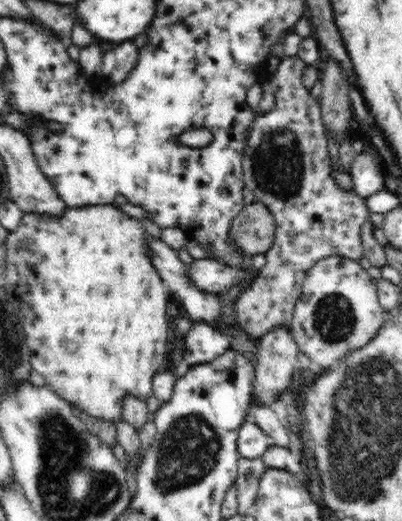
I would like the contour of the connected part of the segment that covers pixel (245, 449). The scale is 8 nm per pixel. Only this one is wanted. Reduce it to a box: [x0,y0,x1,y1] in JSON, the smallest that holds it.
[237,418,271,459]

